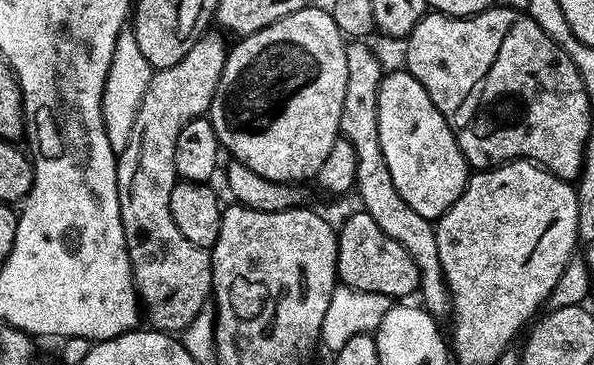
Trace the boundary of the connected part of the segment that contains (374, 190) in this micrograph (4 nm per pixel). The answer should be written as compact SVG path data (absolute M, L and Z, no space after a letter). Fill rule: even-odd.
M364 41L345 42L346 49L346 98L342 100L342 117L340 118L340 135L354 145L354 153L358 157L355 194L360 194L359 206L378 221L378 229L386 233L386 237L394 237L410 257L414 257L414 265L418 265L420 286L418 299L424 310L437 317L447 316L450 311L450 296L444 280L442 261L438 261L438 245L436 229L431 219L423 219L394 189L394 177L390 177L390 169L386 165L386 157L382 157L382 141L378 141L378 89L386 74L386 67L368 48Z

